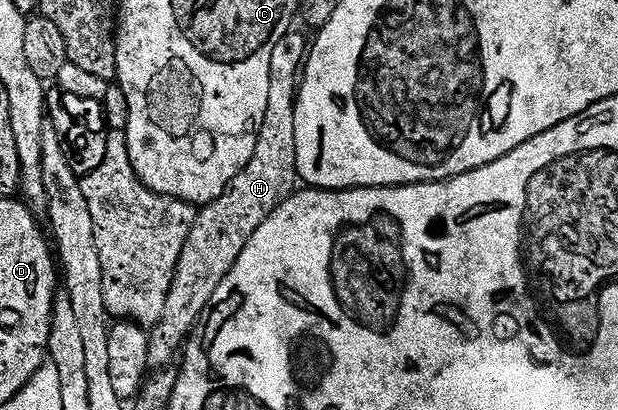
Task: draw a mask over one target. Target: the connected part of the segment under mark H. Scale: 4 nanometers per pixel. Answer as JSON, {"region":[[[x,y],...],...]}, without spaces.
{"region":[[[292,29],[277,41],[273,57],[269,61],[269,109],[265,109],[265,121],[261,121],[261,133],[257,137],[257,149],[253,157],[233,181],[217,197],[217,201],[204,203],[198,208],[193,229],[189,229],[189,241],[181,249],[173,285],[165,299],[161,321],[150,328],[147,344],[151,369],[172,366],[171,358],[180,354],[190,334],[195,330],[204,311],[207,310],[217,285],[225,281],[229,269],[237,265],[241,249],[249,245],[249,237],[257,233],[261,221],[277,209],[288,197],[294,195],[300,182],[297,169],[297,129],[295,128],[295,101],[299,98],[299,85],[309,54],[309,39],[298,29]]]}

